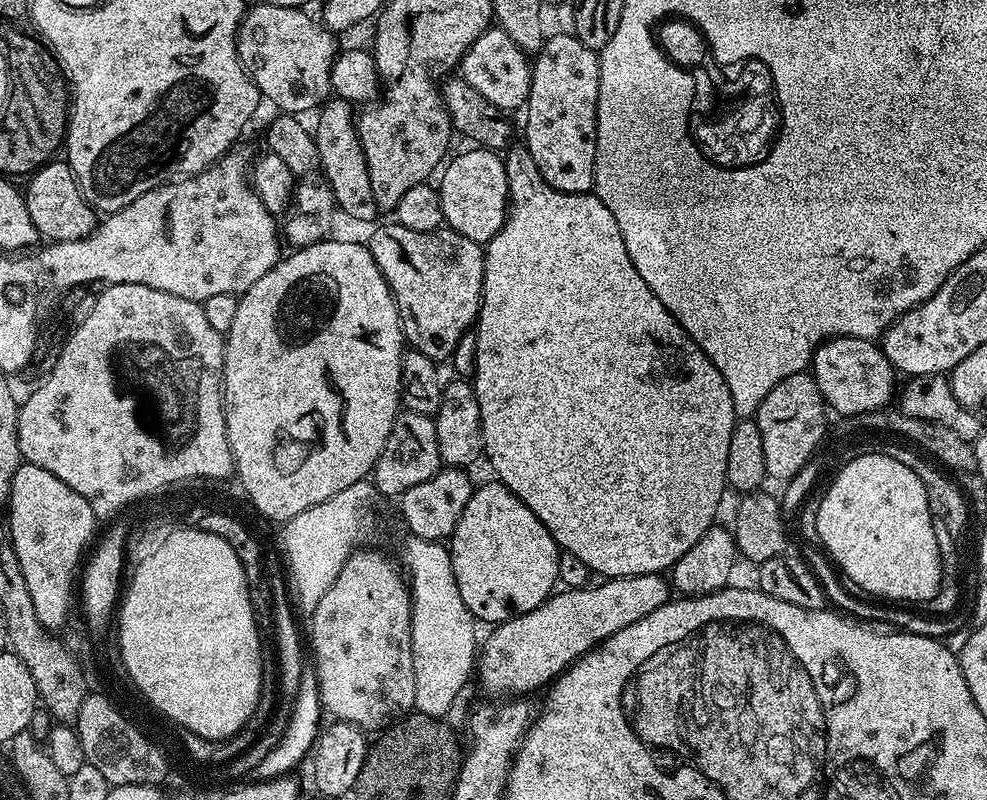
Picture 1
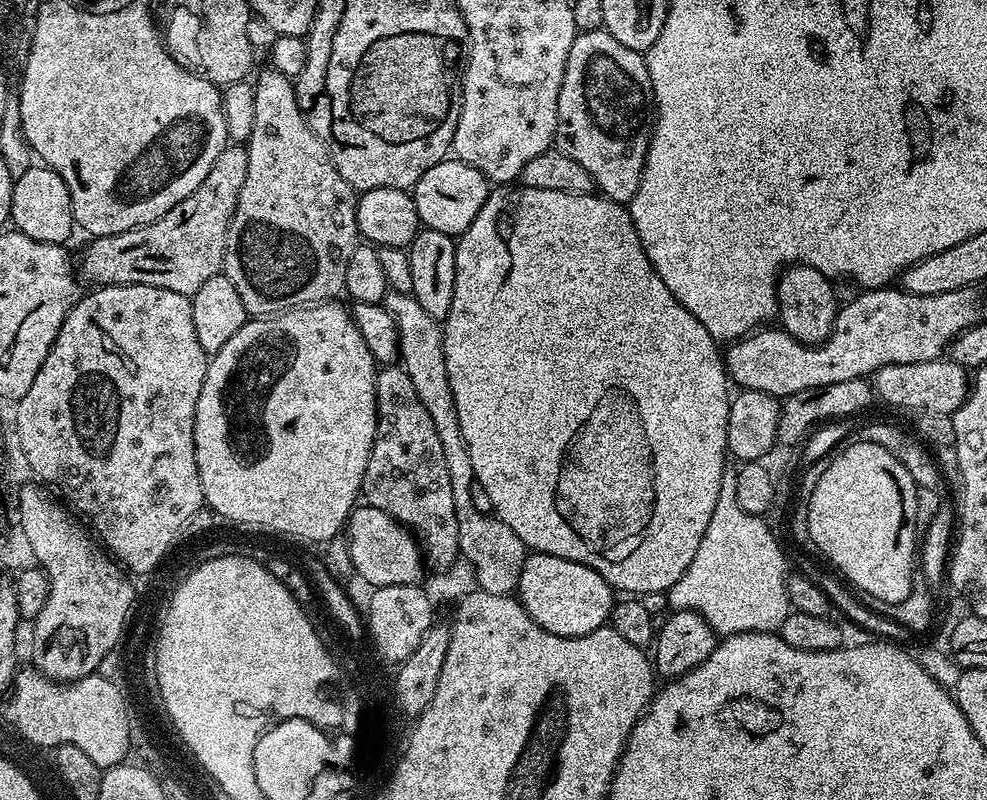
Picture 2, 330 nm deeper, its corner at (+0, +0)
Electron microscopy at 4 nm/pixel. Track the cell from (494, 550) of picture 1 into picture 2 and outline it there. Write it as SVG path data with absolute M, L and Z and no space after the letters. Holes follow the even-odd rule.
M532 552L524 557L518 589L520 605L535 624L550 634L585 636L605 627L612 619L612 595L612 585L590 566L582 566L545 552Z

